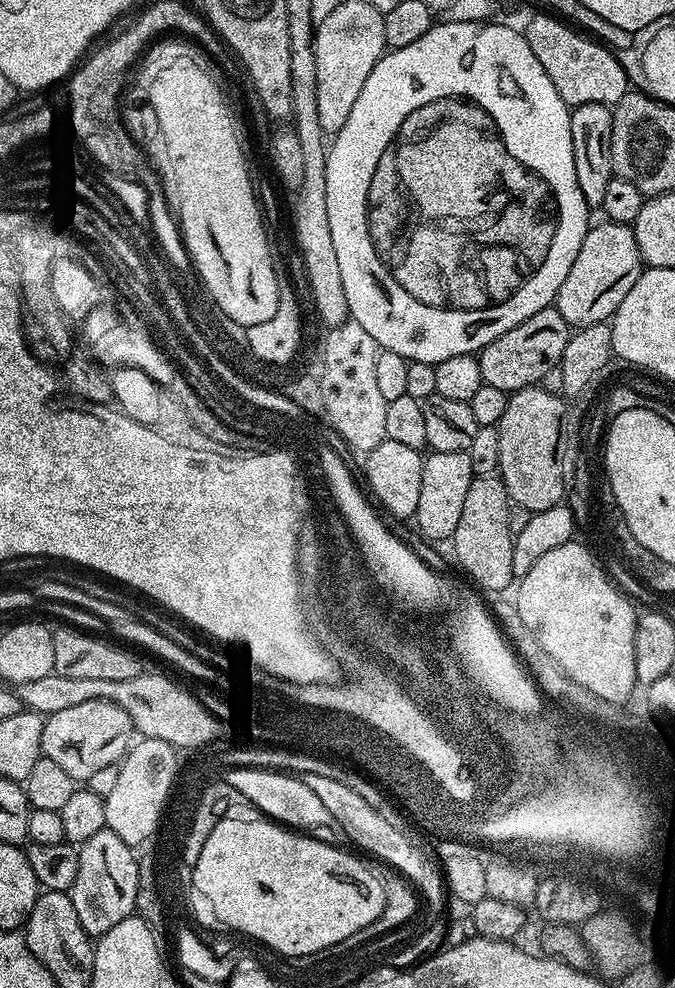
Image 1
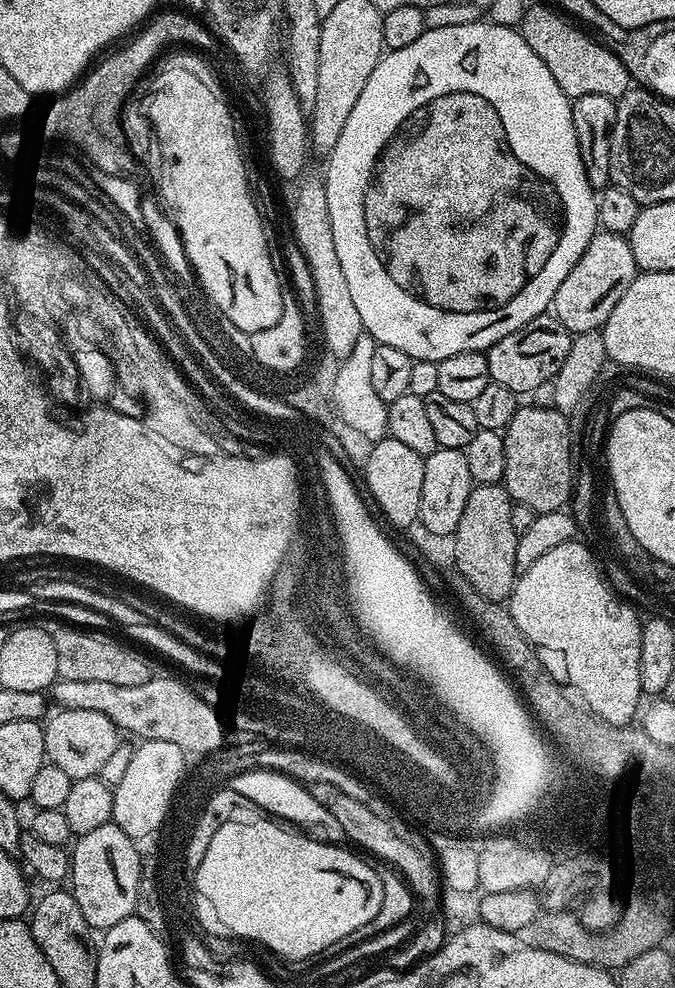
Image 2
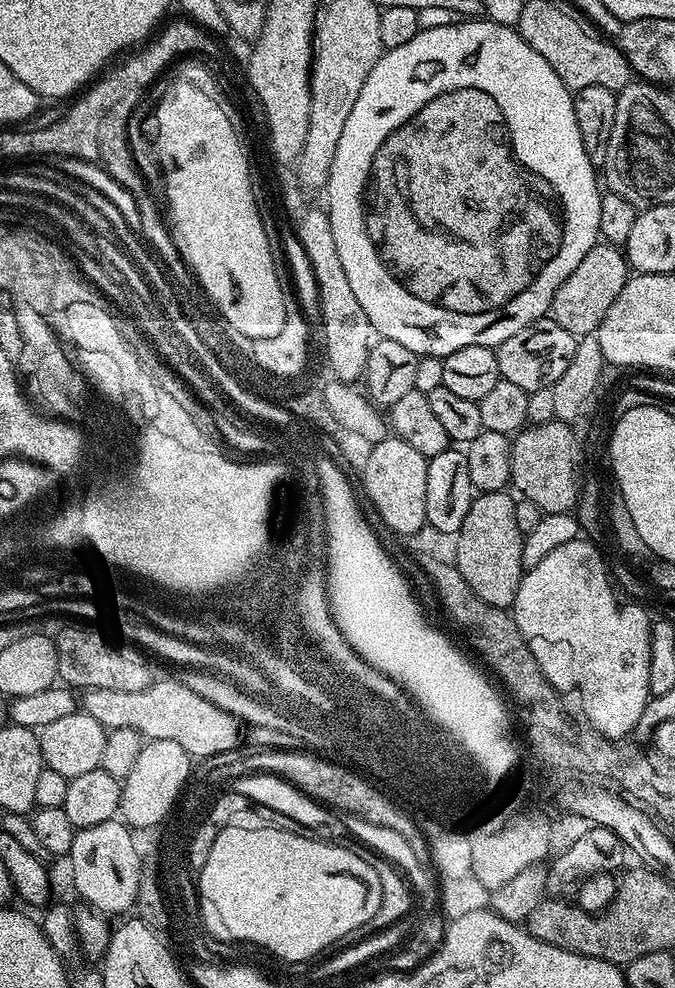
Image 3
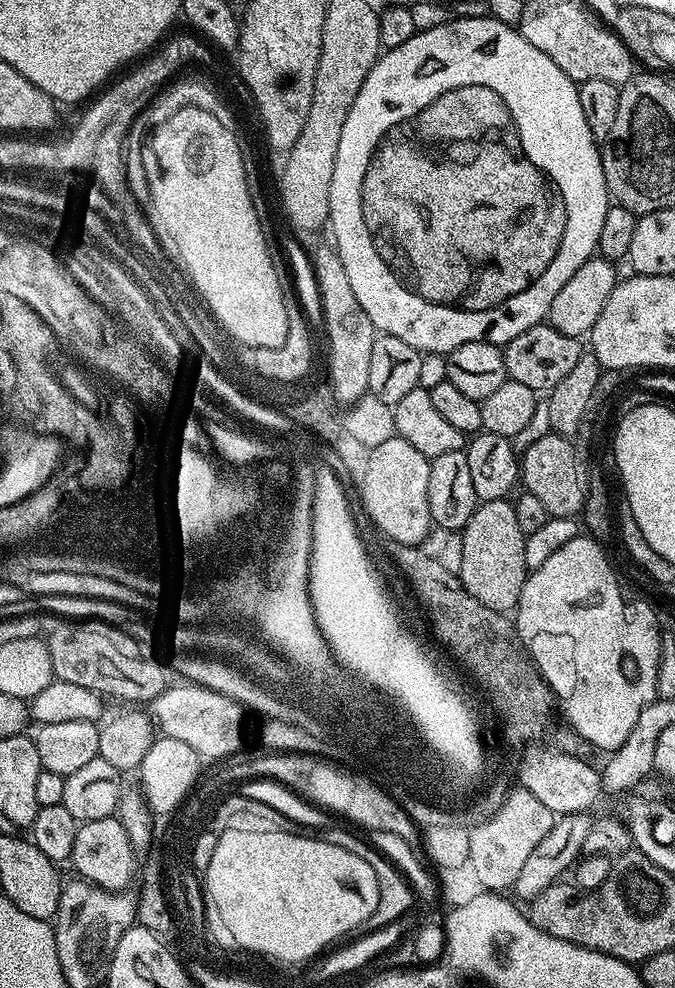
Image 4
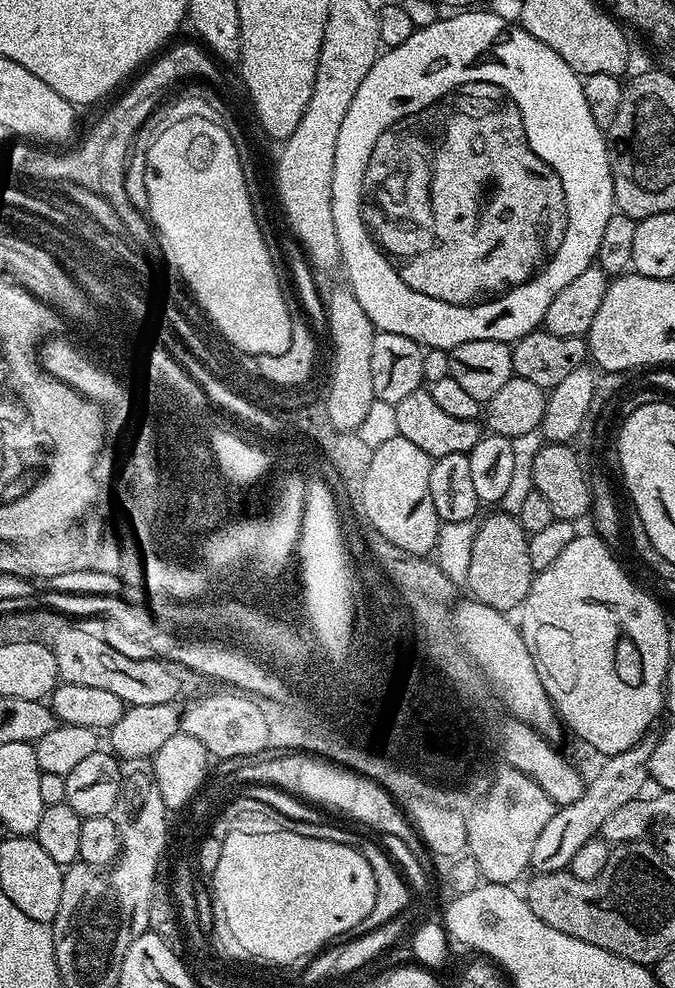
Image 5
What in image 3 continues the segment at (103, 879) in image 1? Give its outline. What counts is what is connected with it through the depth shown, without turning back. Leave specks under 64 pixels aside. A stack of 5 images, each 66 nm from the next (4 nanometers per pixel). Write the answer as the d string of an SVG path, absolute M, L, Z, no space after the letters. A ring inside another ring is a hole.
M113 818L106 822L98 822L98 826L86 826L79 829L74 838L74 846L70 846L66 860L72 863L72 884L87 907L95 908L101 914L108 912L129 911L136 901L139 890L140 857L133 847L133 829L124 823L123 819Z

